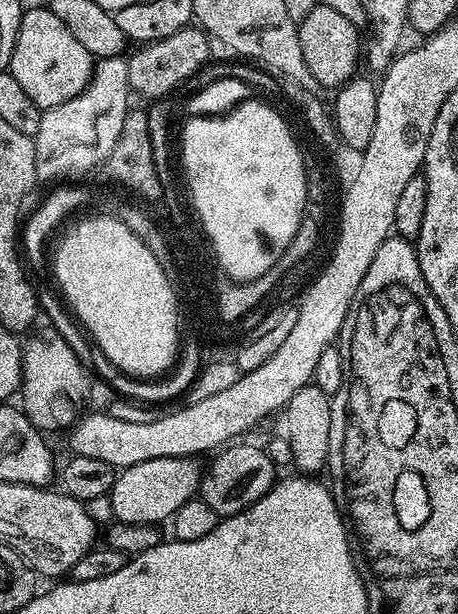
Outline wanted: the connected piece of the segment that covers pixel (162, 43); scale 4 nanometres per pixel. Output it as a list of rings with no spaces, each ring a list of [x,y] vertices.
[[[190,27],[167,35],[167,39],[142,44],[127,57],[127,79],[134,94],[142,93],[148,99],[168,98],[180,85],[184,86],[189,78],[210,60],[209,43],[211,37],[201,27]]]

